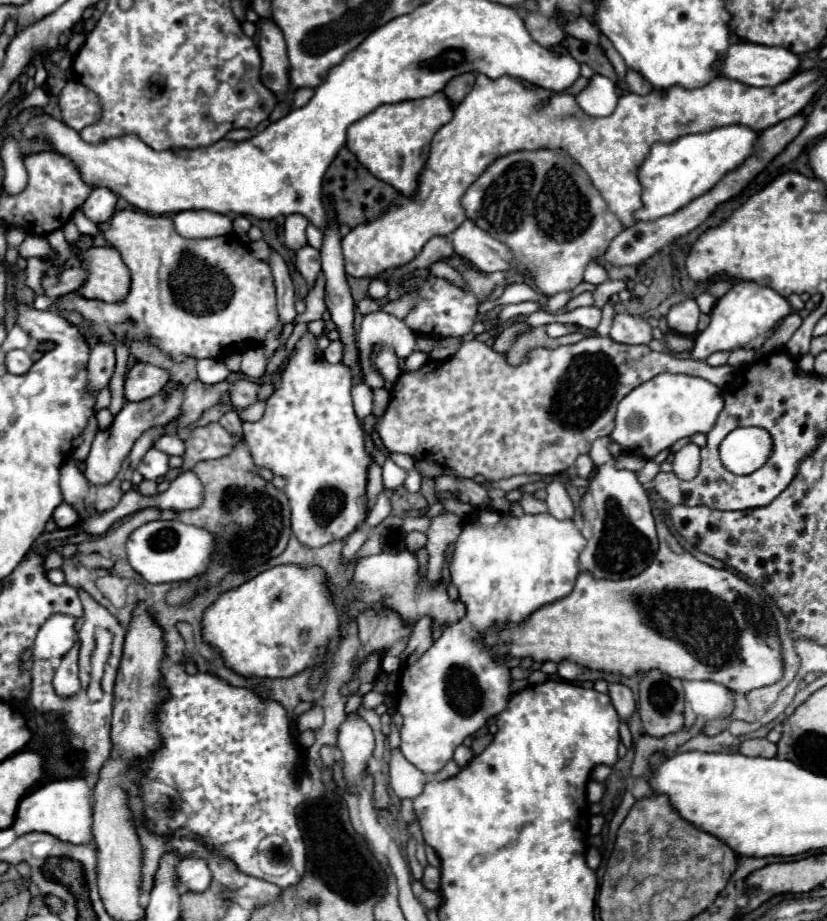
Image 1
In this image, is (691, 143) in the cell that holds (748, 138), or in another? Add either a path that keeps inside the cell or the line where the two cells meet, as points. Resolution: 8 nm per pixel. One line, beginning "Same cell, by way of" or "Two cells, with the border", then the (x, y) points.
Same cell, by way of (738, 139)

